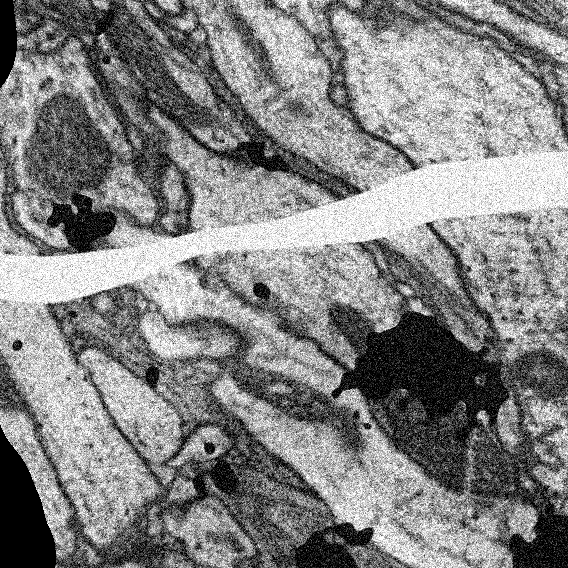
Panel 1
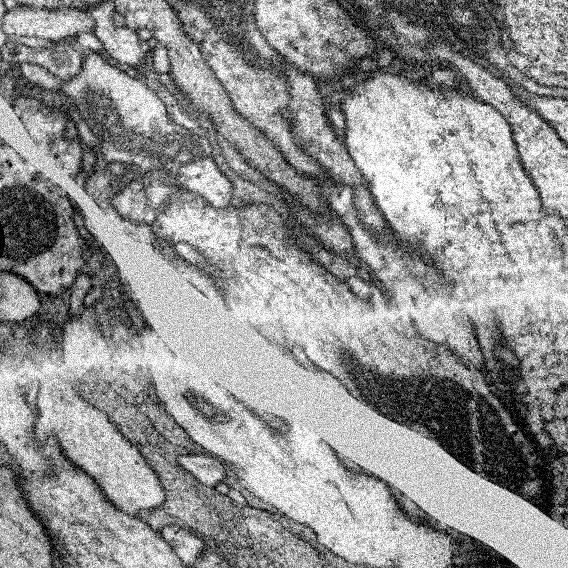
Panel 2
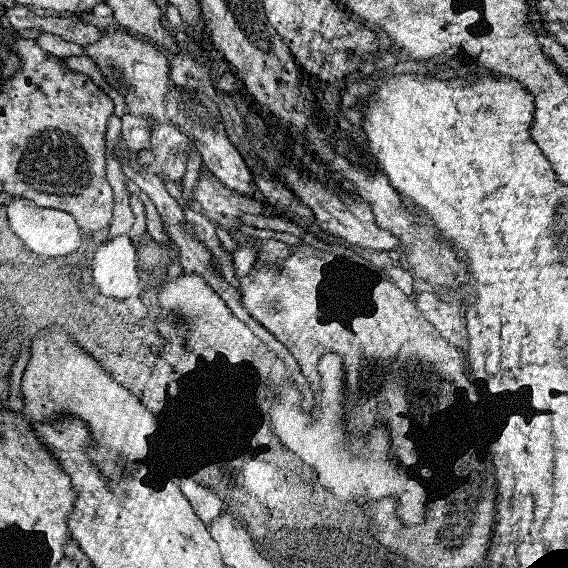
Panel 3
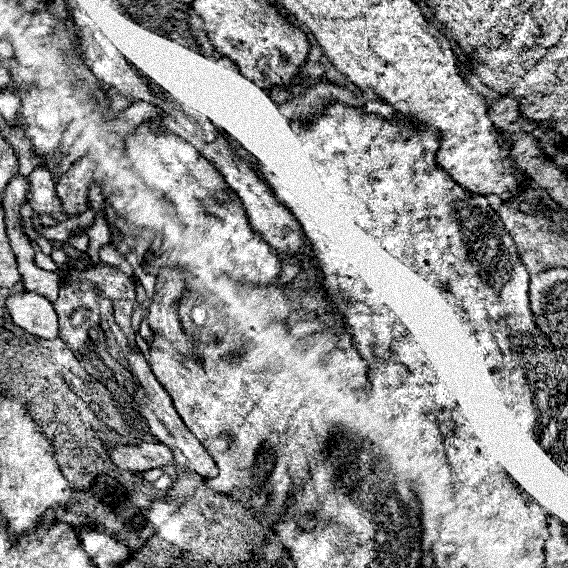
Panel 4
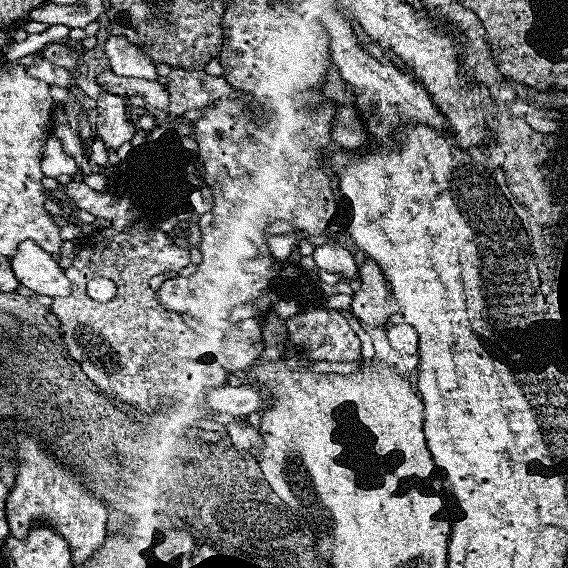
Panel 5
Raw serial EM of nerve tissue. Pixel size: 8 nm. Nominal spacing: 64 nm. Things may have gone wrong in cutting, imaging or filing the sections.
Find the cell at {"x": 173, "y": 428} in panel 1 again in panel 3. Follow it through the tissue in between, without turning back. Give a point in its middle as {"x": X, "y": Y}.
{"x": 60, "y": 382}

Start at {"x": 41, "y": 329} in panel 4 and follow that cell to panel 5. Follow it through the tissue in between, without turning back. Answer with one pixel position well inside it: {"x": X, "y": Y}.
{"x": 34, "y": 267}

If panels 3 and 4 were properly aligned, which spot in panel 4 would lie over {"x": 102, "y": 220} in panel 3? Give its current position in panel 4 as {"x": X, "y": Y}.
{"x": 10, "y": 279}

